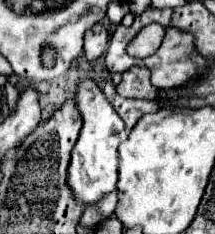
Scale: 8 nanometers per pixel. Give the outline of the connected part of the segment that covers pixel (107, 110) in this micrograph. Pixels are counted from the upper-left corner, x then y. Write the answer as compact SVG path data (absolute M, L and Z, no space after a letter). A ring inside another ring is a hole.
M95 79L79 81L75 89L75 105L83 117L83 127L79 139L71 151L71 165L68 168L67 183L74 196L86 206L96 204L105 193L115 191L117 187L117 167L119 167L119 143L127 139L125 123L117 111L103 97L101 87Z

